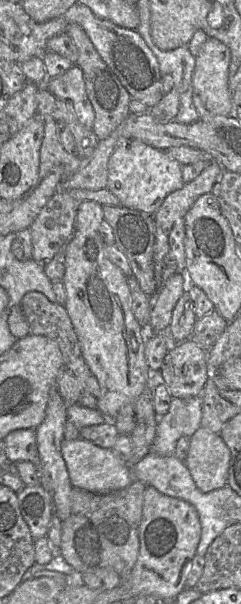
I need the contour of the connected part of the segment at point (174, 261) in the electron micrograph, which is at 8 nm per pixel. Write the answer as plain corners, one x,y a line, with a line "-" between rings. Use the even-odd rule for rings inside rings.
210,160
202,173
193,181
169,194
161,207
153,215
155,223
155,243
153,253
156,292
175,274
186,273
185,256
185,216
195,201
202,195
211,193
213,186
223,173
223,167
215,160

